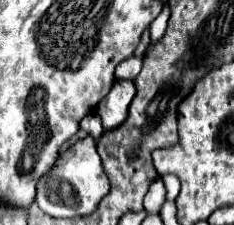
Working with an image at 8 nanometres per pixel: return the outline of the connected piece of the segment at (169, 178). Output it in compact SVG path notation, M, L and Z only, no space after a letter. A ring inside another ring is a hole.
M164 175L162 177L164 179L164 185L166 185L166 199L176 199L176 195L178 195L178 191L180 191L180 181L178 181L178 177L174 177L174 175Z

